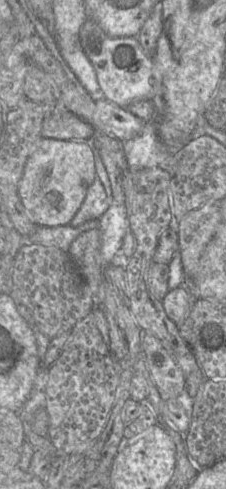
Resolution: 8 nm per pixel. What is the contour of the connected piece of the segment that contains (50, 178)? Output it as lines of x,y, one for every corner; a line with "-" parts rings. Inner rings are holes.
41,136
29,154
17,185
17,193
36,225
69,225
80,208
88,187
96,178
94,155
87,141

